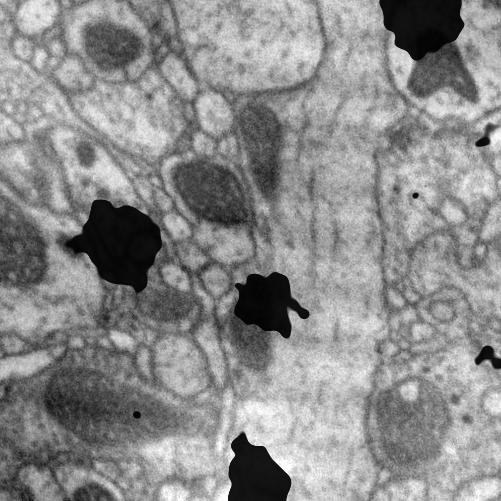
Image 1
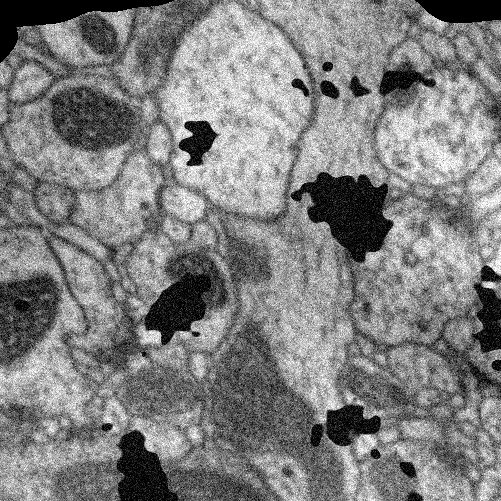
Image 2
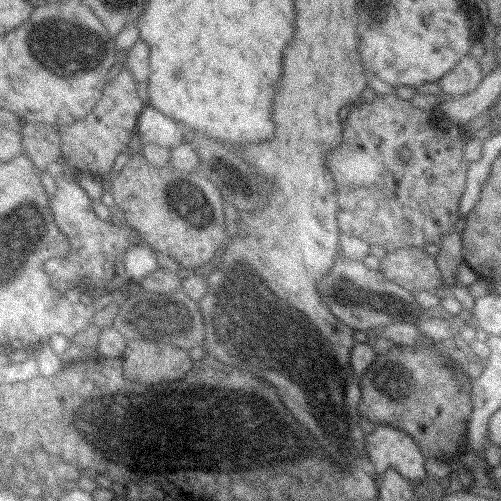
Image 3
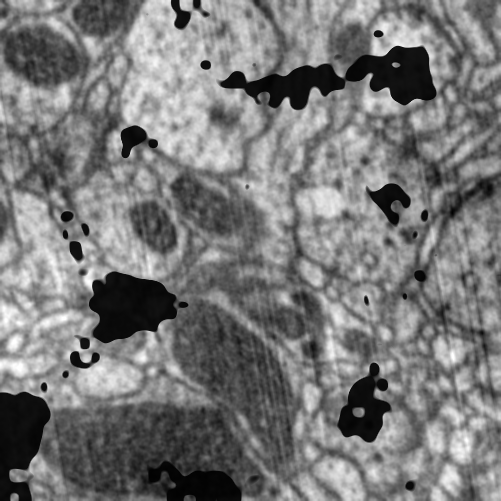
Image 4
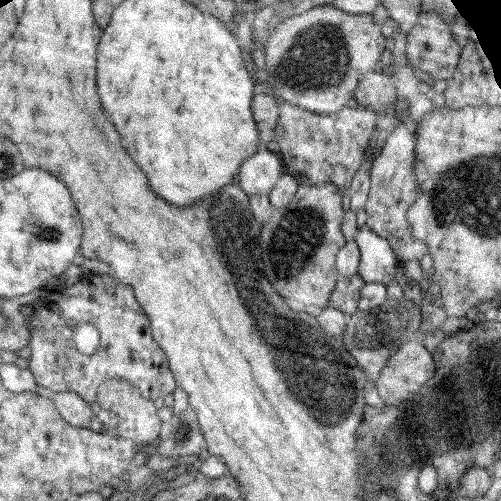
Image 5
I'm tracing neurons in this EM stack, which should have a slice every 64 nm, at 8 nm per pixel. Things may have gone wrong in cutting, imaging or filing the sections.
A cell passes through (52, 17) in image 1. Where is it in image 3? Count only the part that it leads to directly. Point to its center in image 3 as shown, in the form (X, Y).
(8, 9)

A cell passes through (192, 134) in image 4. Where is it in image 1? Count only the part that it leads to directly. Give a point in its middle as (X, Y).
(244, 10)

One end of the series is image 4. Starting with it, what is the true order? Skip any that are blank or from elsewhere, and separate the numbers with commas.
4, 3, 2, 5, 1

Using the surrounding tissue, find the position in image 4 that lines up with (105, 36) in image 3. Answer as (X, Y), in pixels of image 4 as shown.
(81, 50)

